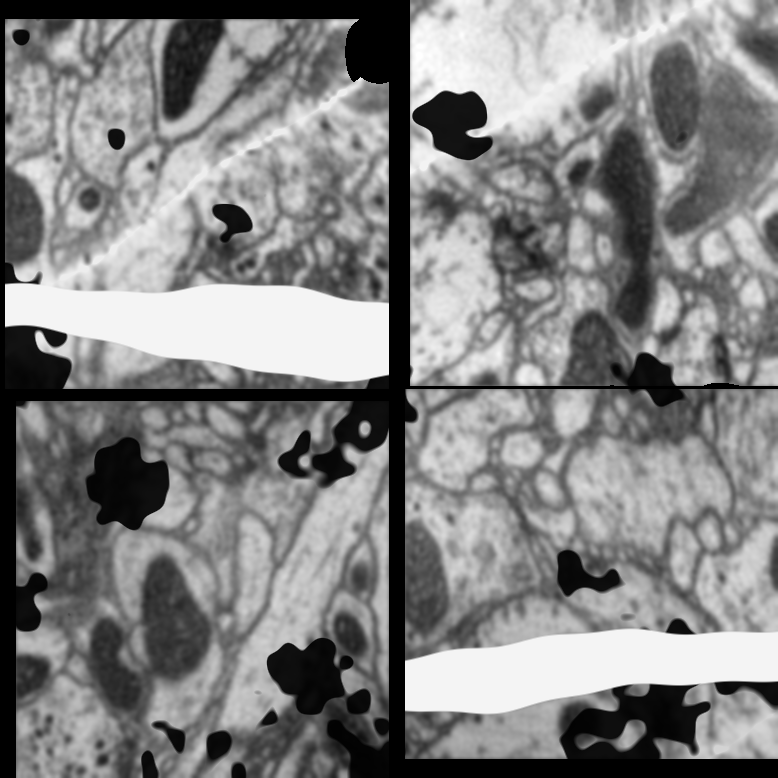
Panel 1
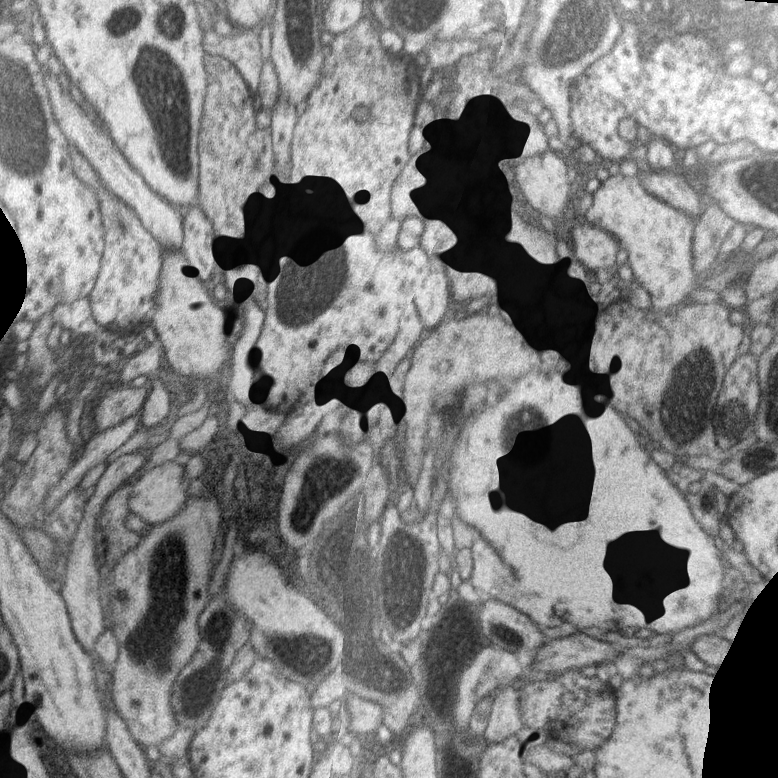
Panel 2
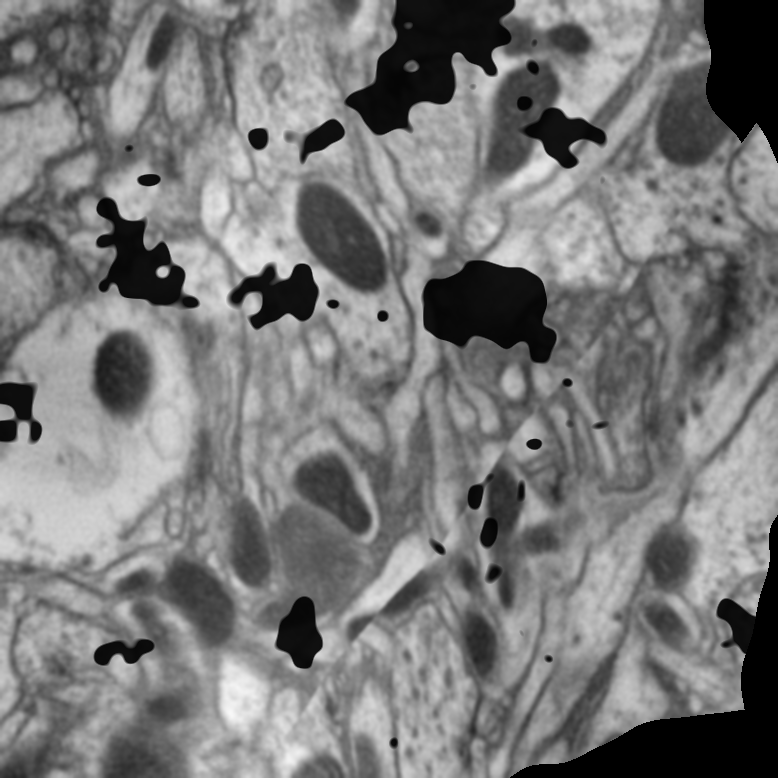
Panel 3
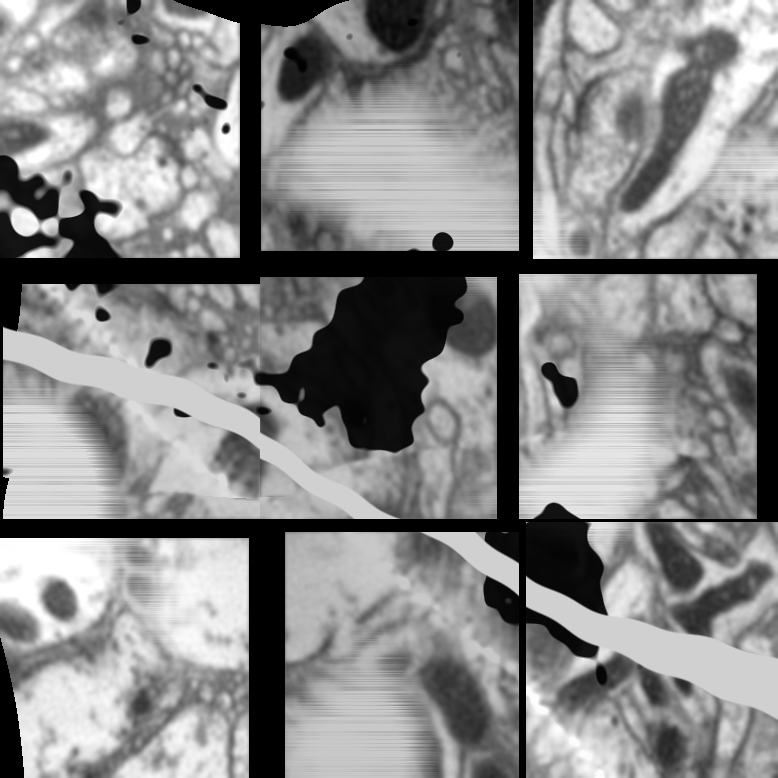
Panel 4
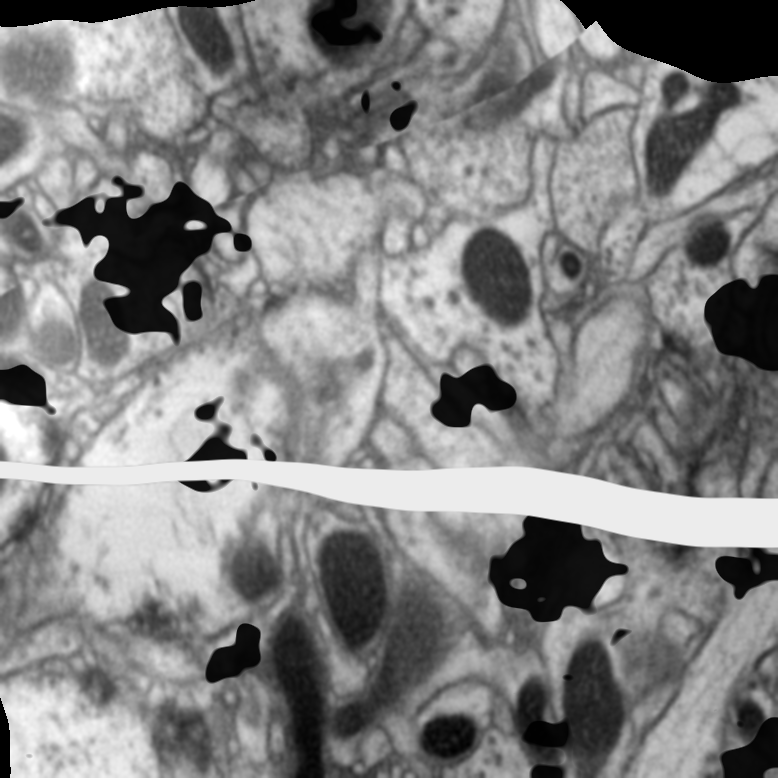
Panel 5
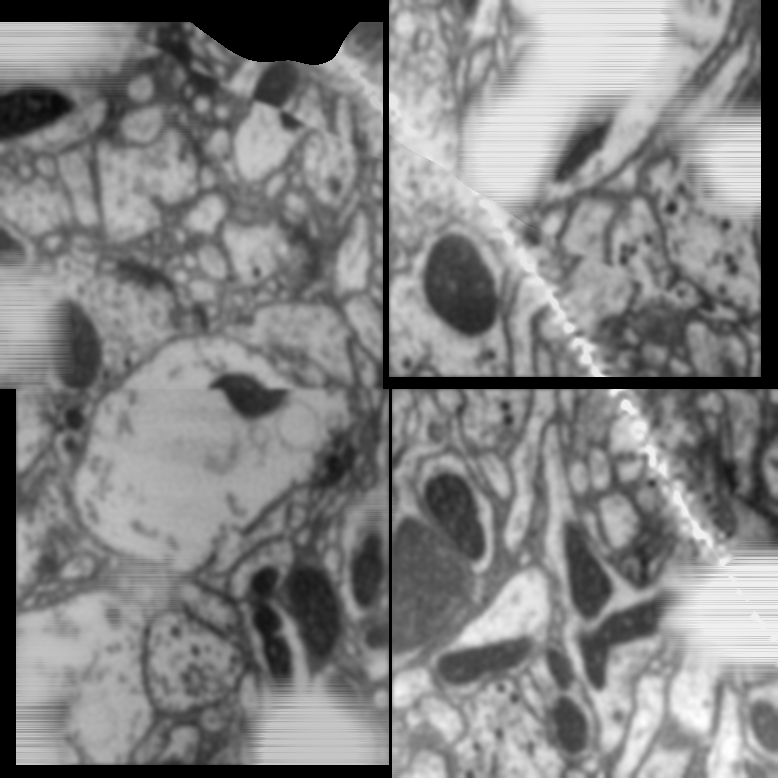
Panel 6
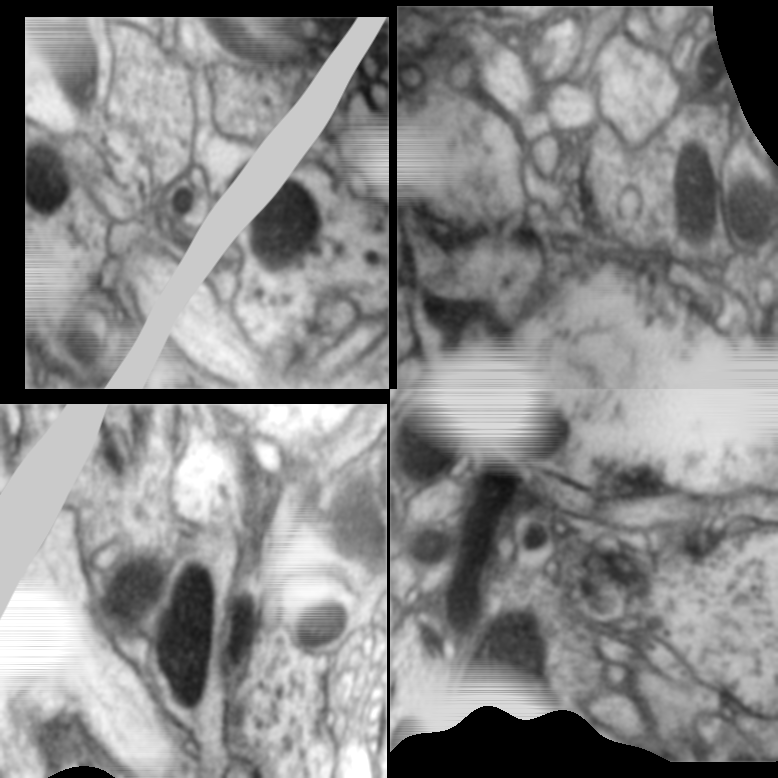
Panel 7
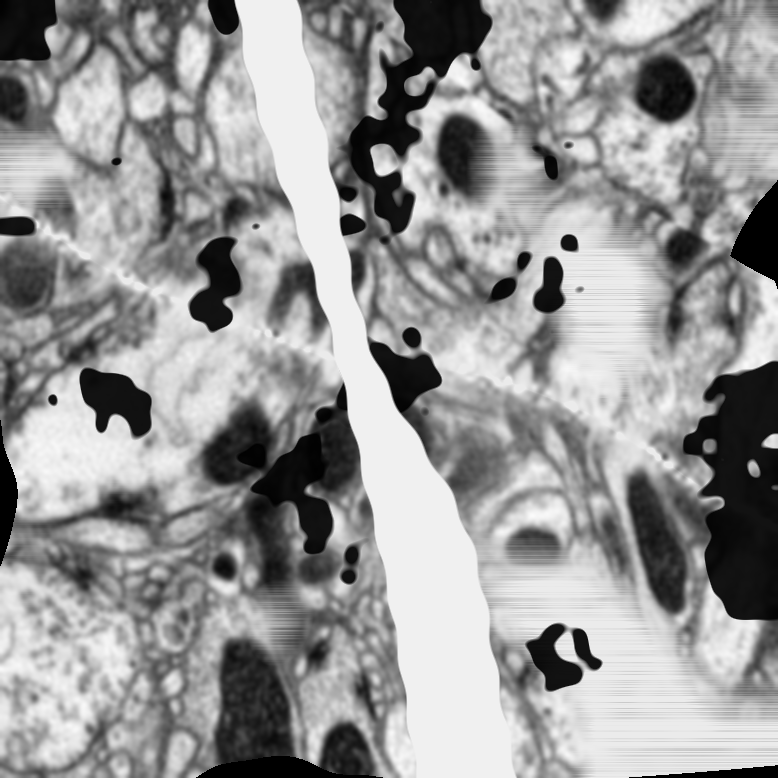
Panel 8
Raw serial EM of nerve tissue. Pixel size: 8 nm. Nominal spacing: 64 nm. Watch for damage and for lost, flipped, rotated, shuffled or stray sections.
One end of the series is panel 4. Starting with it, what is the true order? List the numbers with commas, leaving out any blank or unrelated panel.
4, 6, 3, 2, 1, 5, 7, 8

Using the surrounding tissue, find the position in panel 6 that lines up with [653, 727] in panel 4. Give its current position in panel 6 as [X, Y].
[559, 712]

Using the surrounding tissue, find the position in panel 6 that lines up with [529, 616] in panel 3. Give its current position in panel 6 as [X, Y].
[620, 698]

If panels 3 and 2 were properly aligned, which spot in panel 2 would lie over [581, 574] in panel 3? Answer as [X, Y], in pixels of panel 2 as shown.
[71, 630]

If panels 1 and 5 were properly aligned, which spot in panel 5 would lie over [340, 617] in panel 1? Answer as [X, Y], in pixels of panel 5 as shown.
[746, 711]

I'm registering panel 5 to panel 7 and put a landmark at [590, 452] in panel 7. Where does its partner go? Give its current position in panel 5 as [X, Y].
[199, 589]

